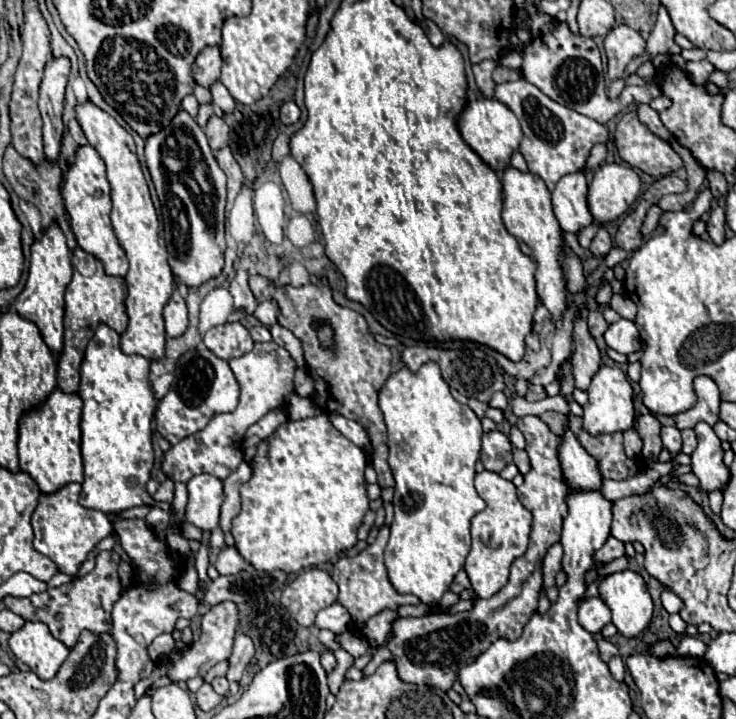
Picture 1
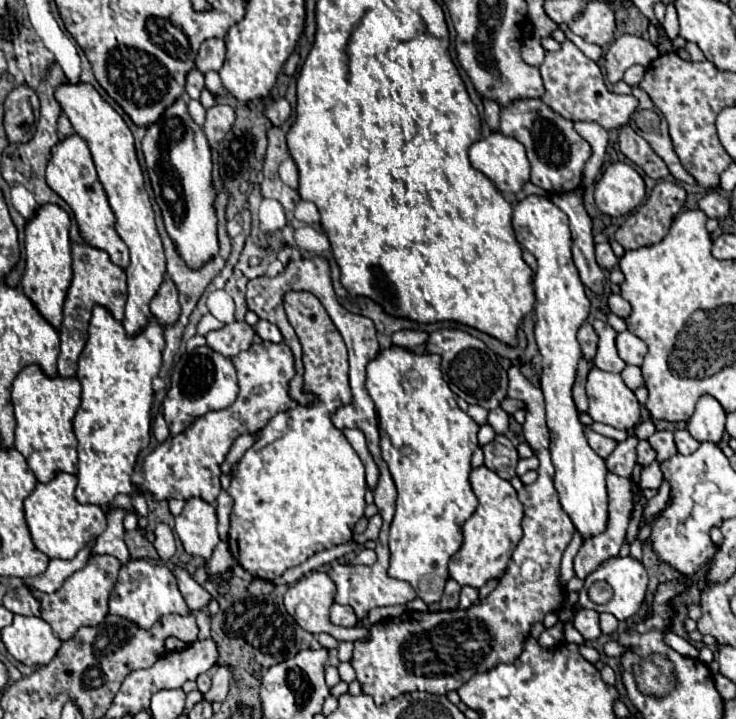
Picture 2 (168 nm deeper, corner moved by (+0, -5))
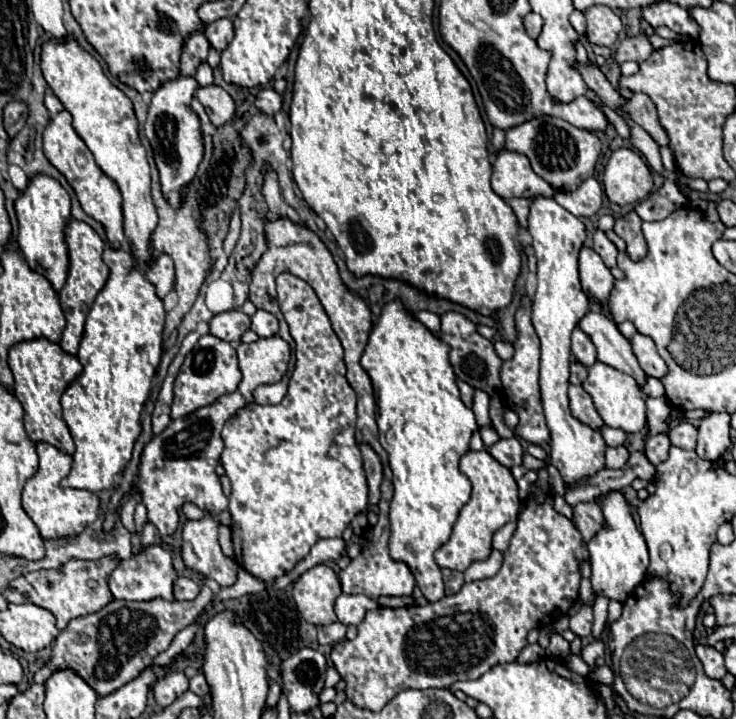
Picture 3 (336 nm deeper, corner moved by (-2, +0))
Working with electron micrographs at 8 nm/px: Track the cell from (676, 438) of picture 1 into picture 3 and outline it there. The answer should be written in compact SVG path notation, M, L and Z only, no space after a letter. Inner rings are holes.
M658 433L658 435L652 435L648 441L646 441L646 457L650 459L650 463L658 465L662 461L668 459L668 449L670 449L670 437L666 433Z

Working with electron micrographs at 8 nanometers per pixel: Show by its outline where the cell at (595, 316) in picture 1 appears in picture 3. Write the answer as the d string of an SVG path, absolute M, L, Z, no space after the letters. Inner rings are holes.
M576 327L572 331L572 353L586 367L596 363L596 347L594 347L592 339L580 327Z

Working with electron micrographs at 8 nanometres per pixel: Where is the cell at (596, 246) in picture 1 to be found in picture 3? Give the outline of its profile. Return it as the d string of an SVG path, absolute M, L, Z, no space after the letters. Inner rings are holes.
M602 231L594 233L594 251L602 257L602 261L604 261L606 267L614 267L616 265L616 253L618 253L618 249L614 247L614 243Z

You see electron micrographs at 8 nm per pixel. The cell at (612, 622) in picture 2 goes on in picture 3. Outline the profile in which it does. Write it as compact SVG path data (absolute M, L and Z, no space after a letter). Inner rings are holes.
M598 597L594 603L594 627L592 627L594 637L600 637L604 625L606 625L606 617L608 617L608 599Z

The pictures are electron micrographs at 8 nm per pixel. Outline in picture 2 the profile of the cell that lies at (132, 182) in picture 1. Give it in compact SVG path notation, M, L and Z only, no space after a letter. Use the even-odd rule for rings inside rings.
M64 82L54 92L62 112L72 122L74 132L86 140L90 154L96 164L98 178L108 194L108 202L116 214L116 232L124 240L130 250L130 266L126 268L128 276L128 302L126 302L126 318L124 328L130 336L140 332L150 316L150 300L158 292L166 274L166 258L164 248L154 224L154 212L150 198L144 190L142 168L136 158L134 136L124 122L124 118L98 94L92 84Z

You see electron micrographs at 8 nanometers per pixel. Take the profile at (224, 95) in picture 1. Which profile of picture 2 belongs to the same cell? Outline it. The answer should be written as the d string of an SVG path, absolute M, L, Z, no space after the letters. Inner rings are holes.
M210 70L210 72L206 74L206 88L208 88L212 94L224 94L224 92L226 92L224 86L222 86L222 82L220 82L218 72L214 72L214 70Z

